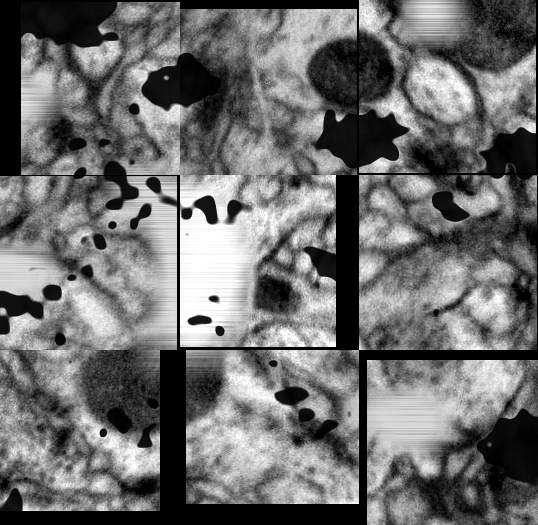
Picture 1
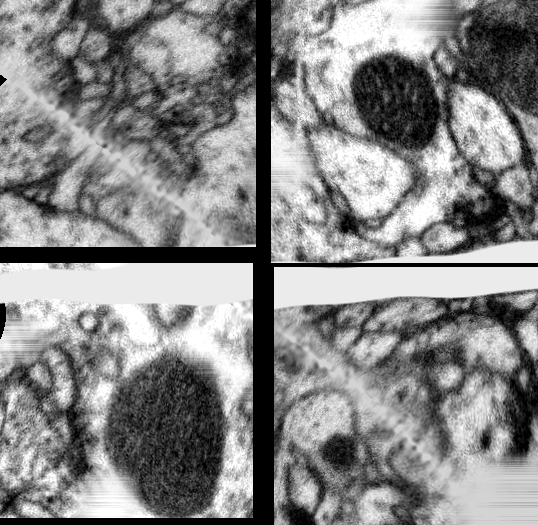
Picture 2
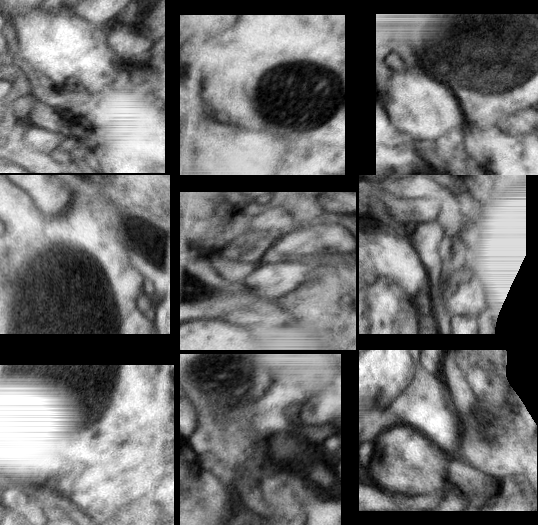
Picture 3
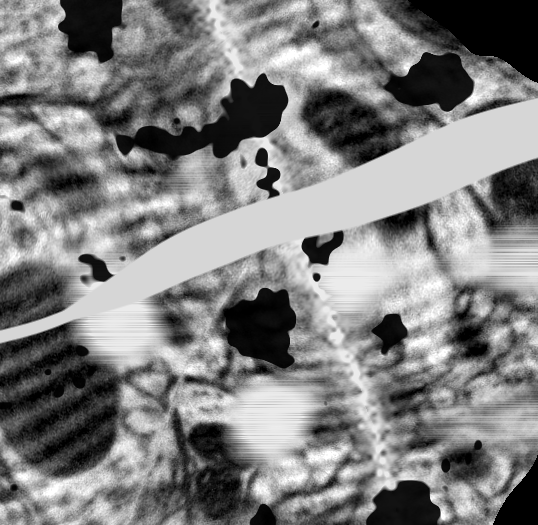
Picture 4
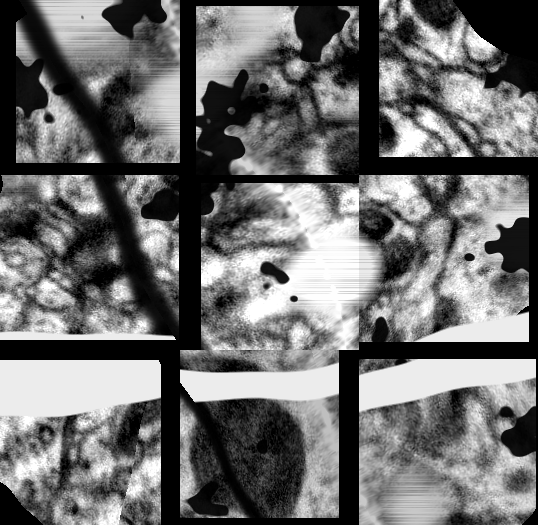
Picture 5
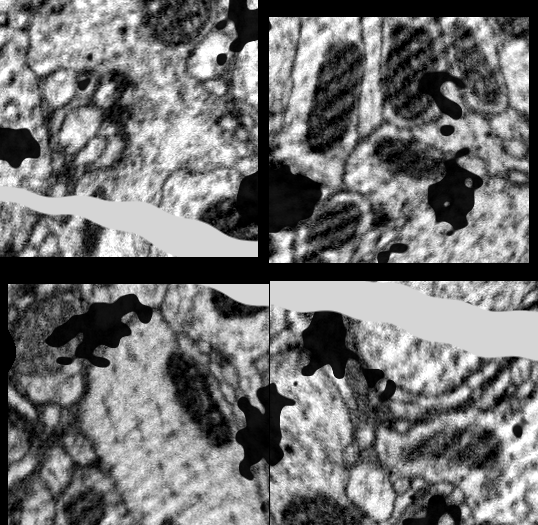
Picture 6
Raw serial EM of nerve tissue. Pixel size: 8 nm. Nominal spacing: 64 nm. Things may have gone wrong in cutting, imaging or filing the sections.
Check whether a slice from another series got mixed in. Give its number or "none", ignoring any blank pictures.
6

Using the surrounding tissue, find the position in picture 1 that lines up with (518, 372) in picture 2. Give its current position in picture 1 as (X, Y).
(517, 285)

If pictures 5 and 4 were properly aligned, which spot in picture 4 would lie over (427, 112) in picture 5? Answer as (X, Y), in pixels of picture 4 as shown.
(356, 474)

